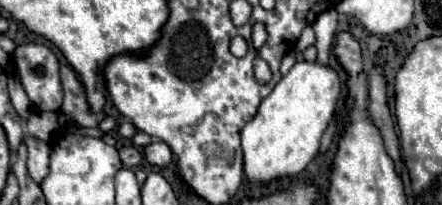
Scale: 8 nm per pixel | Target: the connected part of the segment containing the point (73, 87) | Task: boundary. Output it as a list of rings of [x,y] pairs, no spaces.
[[[61,65],[61,83],[65,91],[65,99],[61,105],[63,115],[71,117],[77,125],[85,125],[85,127],[97,127],[107,117],[105,111],[99,113],[89,111],[85,89],[69,65]]]

